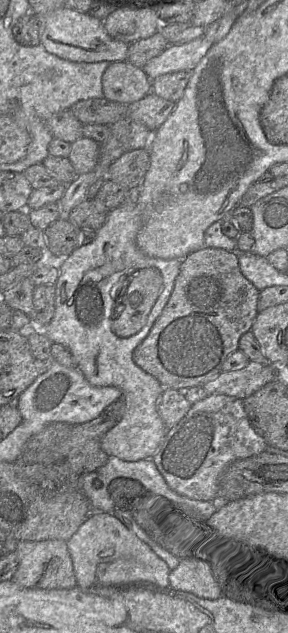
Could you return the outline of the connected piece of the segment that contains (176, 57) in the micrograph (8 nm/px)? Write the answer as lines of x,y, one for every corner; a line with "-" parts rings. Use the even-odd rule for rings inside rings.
204,36
187,43
169,44
160,55
150,59
143,70
151,80
167,73
193,71
213,44

